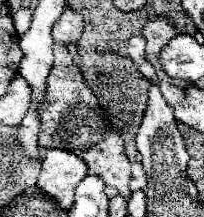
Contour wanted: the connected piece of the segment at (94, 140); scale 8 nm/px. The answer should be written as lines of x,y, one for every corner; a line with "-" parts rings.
54,45
54,67
46,79
46,91
44,99
38,103
38,115
40,147
58,147
76,153
86,161
88,169
100,169
106,185
116,187
126,201
130,199
130,161
124,153
124,143
120,135
110,127
104,109
100,107
96,95
86,87
80,69
74,65
64,45

